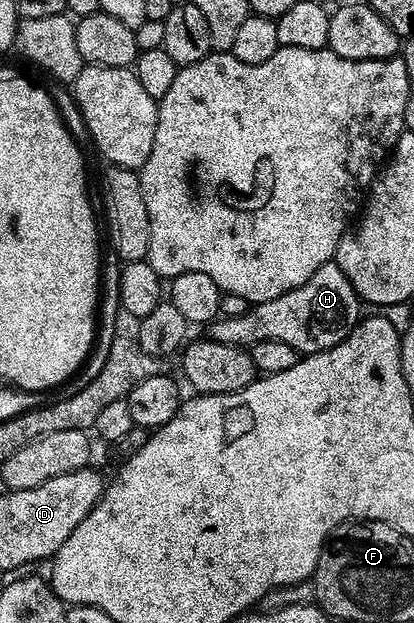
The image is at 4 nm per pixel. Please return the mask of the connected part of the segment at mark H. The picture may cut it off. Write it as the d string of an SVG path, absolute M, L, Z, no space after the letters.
M336 260L323 263L303 287L295 287L287 291L287 295L279 295L279 299L267 299L256 302L243 315L234 317L218 316L207 326L208 340L227 343L234 347L248 347L264 341L287 343L287 347L295 347L299 355L308 355L327 351L343 339L351 335L351 331L362 320L363 302L358 297L355 287L343 275Z

